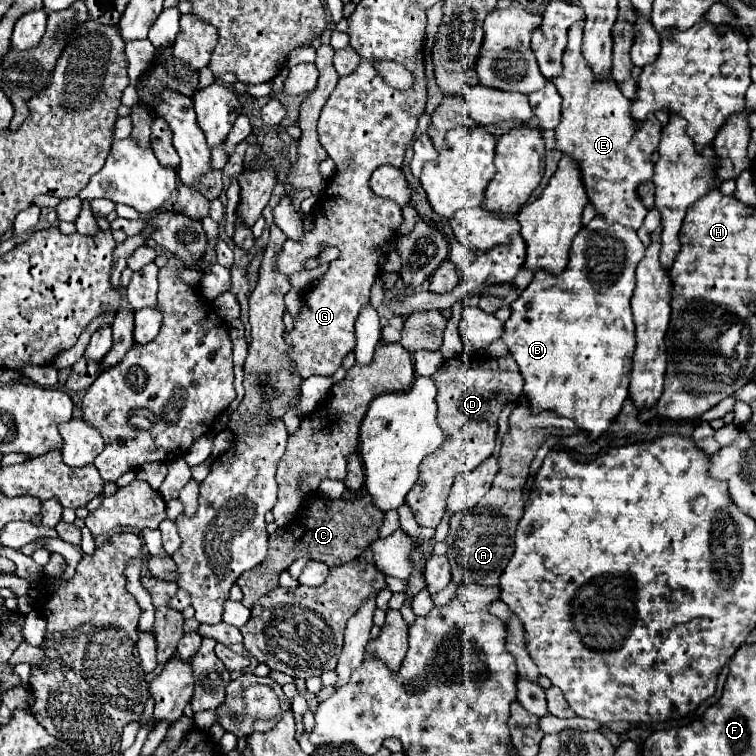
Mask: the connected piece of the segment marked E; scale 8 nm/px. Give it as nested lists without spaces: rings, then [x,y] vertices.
[[[585,21],[571,25],[569,43],[563,53],[563,71],[551,79],[563,97],[561,123],[555,129],[557,149],[579,161],[589,201],[595,205],[597,213],[601,213],[609,223],[619,221],[621,225],[639,229],[647,209],[637,193],[637,187],[649,181],[655,173],[651,153],[659,145],[661,123],[653,113],[645,121],[633,121],[633,101],[621,93],[617,83],[611,77],[595,79],[595,73],[581,51],[583,25]]]

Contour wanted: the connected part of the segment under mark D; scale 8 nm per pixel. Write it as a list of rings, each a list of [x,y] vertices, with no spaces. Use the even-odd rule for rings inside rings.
[[[461,353],[443,361],[443,365],[431,377],[439,385],[437,423],[445,433],[445,443],[441,449],[423,459],[419,479],[405,497],[405,503],[413,509],[423,527],[437,527],[443,519],[447,493],[455,475],[471,471],[491,457],[497,435],[497,419],[501,411],[517,399],[515,395],[499,391],[499,387],[523,387],[523,377],[511,355],[483,359],[483,355],[469,357],[469,353]]]

